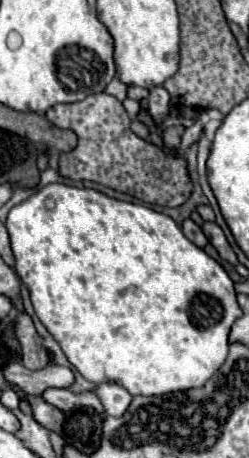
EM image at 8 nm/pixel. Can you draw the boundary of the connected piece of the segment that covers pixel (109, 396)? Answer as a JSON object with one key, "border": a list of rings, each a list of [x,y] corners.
{"border":[[[111,382],[109,384],[99,384],[95,392],[101,398],[101,404],[103,404],[105,412],[109,416],[115,416],[115,418],[123,416],[125,410],[129,408],[131,400],[133,400],[133,396],[123,386],[111,384]]]}

